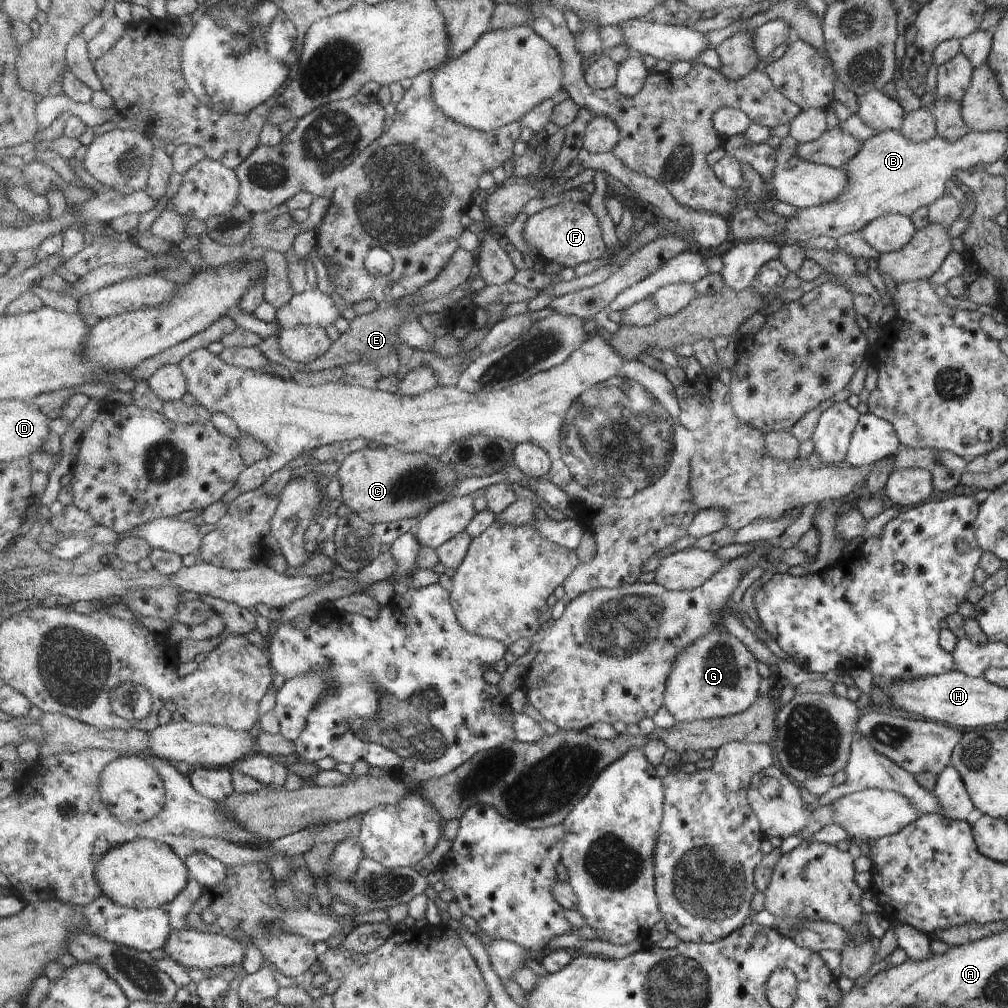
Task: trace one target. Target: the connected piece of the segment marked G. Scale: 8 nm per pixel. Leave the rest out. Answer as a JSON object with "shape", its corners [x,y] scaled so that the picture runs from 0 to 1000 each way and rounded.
{"shape":[[[713,621],[674,649],[670,657],[670,665],[666,665],[665,676],[661,679],[660,702],[670,710],[673,717],[687,717],[694,714],[707,714],[707,712],[719,712],[735,708],[743,703],[749,696],[751,679],[754,672],[751,671],[751,657],[747,649],[743,649],[727,631],[717,627],[719,623]]]}

